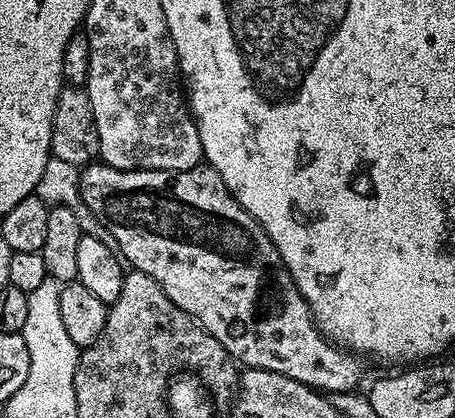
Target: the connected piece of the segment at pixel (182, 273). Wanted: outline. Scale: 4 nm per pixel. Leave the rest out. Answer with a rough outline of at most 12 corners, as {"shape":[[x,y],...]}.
{"shape":[[207,164],[81,170],[132,269],[242,367],[329,394],[358,355],[313,322]]}

